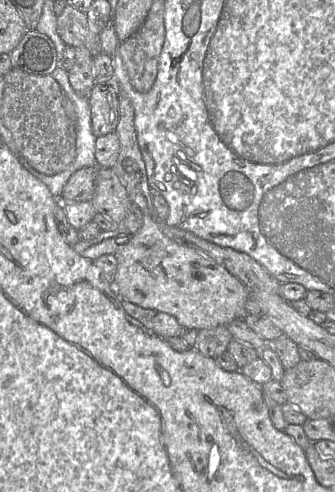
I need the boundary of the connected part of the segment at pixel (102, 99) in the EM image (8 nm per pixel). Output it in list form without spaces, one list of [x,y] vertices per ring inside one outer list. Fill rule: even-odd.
[[[114,81],[96,82],[88,94],[91,129],[96,137],[116,130],[120,119],[118,88]]]

